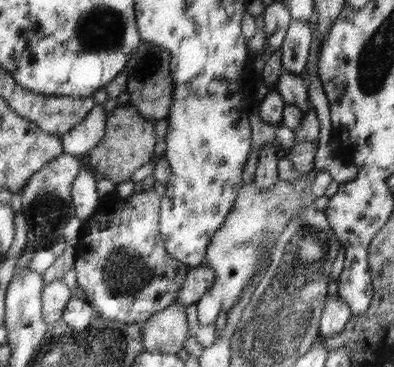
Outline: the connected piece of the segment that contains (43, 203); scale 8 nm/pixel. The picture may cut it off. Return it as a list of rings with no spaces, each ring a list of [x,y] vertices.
[[[66,153],[52,159],[43,170],[39,170],[32,175],[27,187],[20,192],[22,195],[22,211],[26,216],[27,244],[32,249],[57,249],[61,244],[63,229],[66,222],[75,213],[74,205],[71,201],[71,188],[81,171],[80,158]]]

